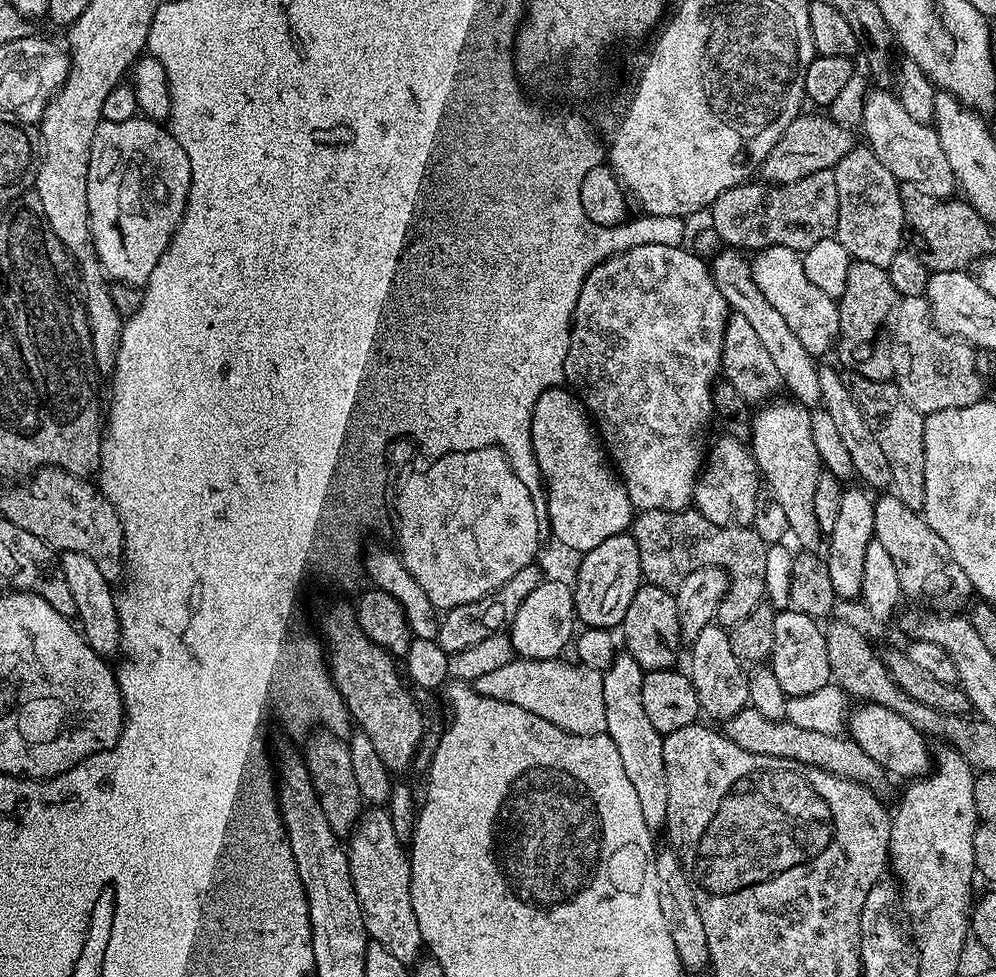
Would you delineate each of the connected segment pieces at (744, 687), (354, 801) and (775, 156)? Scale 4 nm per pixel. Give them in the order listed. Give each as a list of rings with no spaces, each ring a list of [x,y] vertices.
[[[713,622],[708,624],[696,638],[690,641],[692,648],[692,672],[690,679],[694,690],[698,694],[701,713],[709,721],[723,722],[738,714],[743,708],[749,707],[748,703],[748,678],[749,673],[745,665],[734,654],[730,647],[729,629]]]
[[[327,730],[317,731],[312,738],[308,744],[308,752],[306,751],[306,763],[316,797],[326,814],[326,822],[330,822],[330,830],[334,830],[334,834],[342,838],[351,837],[366,811],[366,801],[358,788],[350,750],[341,737],[334,736]]]
[[[815,112],[798,115],[786,128],[782,138],[775,143],[773,150],[764,159],[760,174],[767,183],[793,184],[820,170],[834,169],[836,165],[856,146],[854,133],[843,124],[833,121],[829,115]]]

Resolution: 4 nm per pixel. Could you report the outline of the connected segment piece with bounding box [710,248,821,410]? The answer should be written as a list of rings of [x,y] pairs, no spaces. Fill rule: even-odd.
[[[721,249],[711,261],[710,267],[715,284],[722,291],[729,307],[738,313],[744,313],[749,319],[750,326],[754,327],[762,346],[769,351],[774,366],[778,369],[783,387],[790,390],[791,396],[797,403],[812,410],[821,405],[821,387],[818,381],[818,366],[809,351],[794,335],[794,330],[783,320],[782,314],[770,305],[763,297],[757,283],[752,278],[751,261],[737,249]]]

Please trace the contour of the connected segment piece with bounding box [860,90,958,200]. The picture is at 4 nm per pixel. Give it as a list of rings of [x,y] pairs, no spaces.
[[[872,90],[867,93],[860,124],[868,139],[864,139],[867,147],[900,184],[918,186],[918,190],[926,190],[926,194],[934,194],[939,200],[951,197],[957,191],[954,170],[950,170],[950,161],[942,150],[942,142],[938,142],[935,127],[910,118],[902,102],[891,91]]]

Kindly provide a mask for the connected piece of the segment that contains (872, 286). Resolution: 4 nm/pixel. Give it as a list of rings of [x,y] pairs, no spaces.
[[[853,259],[852,265],[850,266],[850,274],[846,274],[846,290],[842,290],[842,294],[838,297],[838,303],[840,305],[840,339],[834,349],[835,355],[840,355],[840,360],[849,368],[849,373],[852,376],[862,376],[864,378],[870,378],[871,380],[887,380],[893,379],[892,374],[892,342],[889,333],[886,331],[888,327],[888,319],[892,317],[892,311],[896,305],[898,299],[897,292],[895,290],[894,282],[891,280],[891,274],[889,269],[883,268],[882,266],[874,266],[873,263],[862,262]]]

